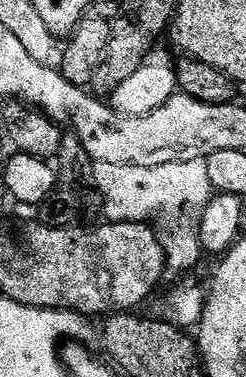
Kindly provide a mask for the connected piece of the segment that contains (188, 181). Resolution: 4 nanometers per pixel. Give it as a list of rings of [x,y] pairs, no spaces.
[[[206,160],[138,167],[133,164],[96,162],[95,187],[102,192],[109,223],[145,223],[158,218],[164,224],[165,265],[172,273],[194,269],[204,256],[200,243],[202,215],[214,196]]]

